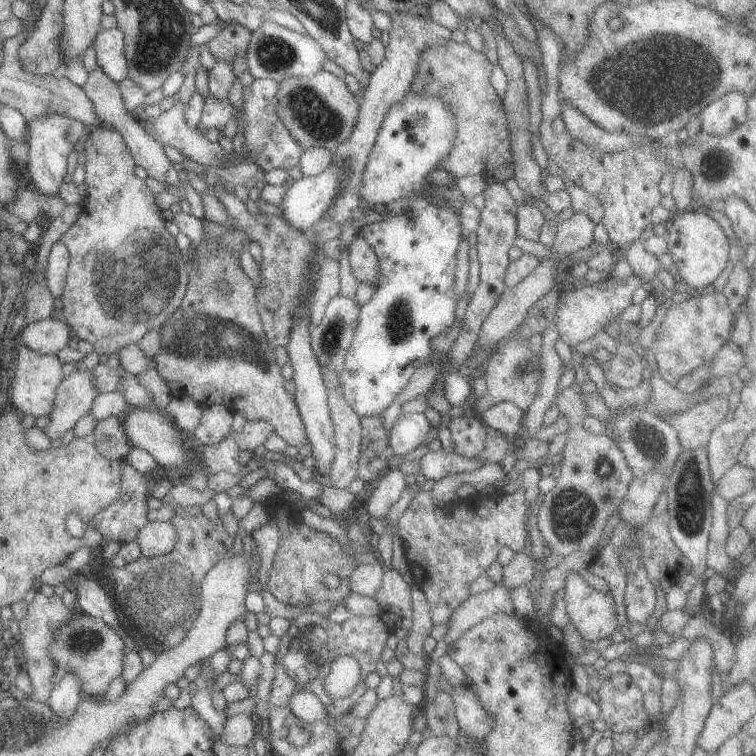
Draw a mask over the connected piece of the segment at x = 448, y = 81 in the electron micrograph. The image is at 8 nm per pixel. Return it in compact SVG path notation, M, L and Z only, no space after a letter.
M451 39L443 44L424 48L419 55L411 86L437 97L454 118L451 148L436 166L437 169L443 168L454 179L467 175L481 175L487 179L491 170L512 160L502 99L497 96L490 83L491 69L492 64L489 64L483 51L473 50L467 43L456 43Z

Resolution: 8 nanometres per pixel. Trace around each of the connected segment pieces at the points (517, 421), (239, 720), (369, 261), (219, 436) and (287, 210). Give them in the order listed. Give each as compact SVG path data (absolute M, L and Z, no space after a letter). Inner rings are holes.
M509 401L498 402L480 414L481 422L490 432L501 433L504 436L519 436L522 427L522 411Z
M237 714L226 717L225 724L217 736L223 744L230 747L248 747L260 730L255 717Z
M354 235L346 245L352 275L358 280L375 286L378 277L378 258L373 249L359 235Z
M209 405L202 409L202 413L193 429L192 438L196 444L214 445L229 435L233 413L223 405Z
M331 162L315 176L294 180L278 204L281 217L293 229L307 233L309 226L327 210L338 191L343 173L344 165Z

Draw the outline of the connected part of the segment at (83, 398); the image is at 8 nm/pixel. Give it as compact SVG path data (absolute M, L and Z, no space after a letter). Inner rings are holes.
M90 370L72 371L62 378L55 389L49 422L42 428L43 434L51 439L59 439L69 428L88 412L97 396L91 384Z

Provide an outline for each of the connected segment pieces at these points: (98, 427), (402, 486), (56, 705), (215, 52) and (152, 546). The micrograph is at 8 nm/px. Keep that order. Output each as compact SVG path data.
M110 416L97 421L91 435L94 447L106 460L123 460L131 447L119 417Z
M397 468L386 470L377 479L377 484L366 502L369 516L383 522L391 505L397 499L404 497L407 491L405 475Z
M62 670L55 679L46 703L49 710L56 715L59 724L63 724L74 715L81 698L80 686L73 673Z
M228 23L206 42L205 47L215 60L232 64L237 57L244 56L250 32L240 24Z
M169 521L146 522L136 534L137 546L141 557L152 557L165 554L176 541L176 530Z

